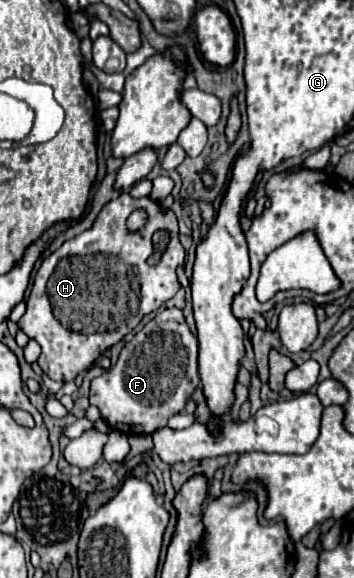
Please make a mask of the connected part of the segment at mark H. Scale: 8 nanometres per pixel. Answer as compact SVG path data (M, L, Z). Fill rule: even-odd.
M120 193L110 201L96 217L92 229L64 243L42 261L36 273L26 301L26 313L18 325L28 337L40 343L42 353L38 365L42 371L54 381L74 381L106 349L116 345L128 331L134 331L144 315L156 311L164 301L176 295L180 289L176 267L184 261L184 255L184 247L178 239L178 221L172 209L160 207L152 197L134 199L128 193ZM138 207L146 209L148 223L140 233L128 235L124 225L126 217ZM158 229L170 231L168 251L160 251L152 241ZM126 257L136 257L138 261L130 263Z

